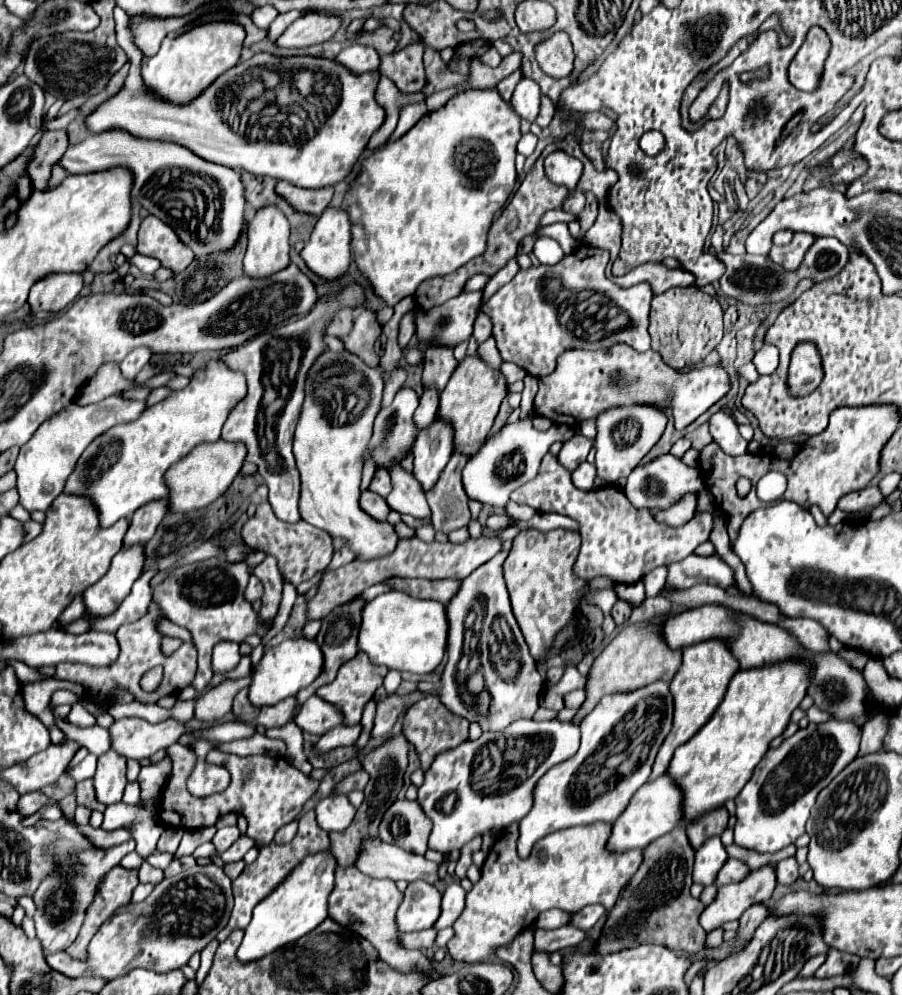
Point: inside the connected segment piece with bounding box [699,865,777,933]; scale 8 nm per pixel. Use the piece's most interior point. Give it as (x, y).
(731, 901)

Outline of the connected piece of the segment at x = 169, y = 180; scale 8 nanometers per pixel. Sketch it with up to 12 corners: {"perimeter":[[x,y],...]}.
{"perimeter":[[111,129],[69,145],[73,175],[133,173],[133,199],[197,257],[247,225],[241,175]]}

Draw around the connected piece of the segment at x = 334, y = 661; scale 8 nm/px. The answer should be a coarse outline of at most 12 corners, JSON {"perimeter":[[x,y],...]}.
{"perimeter":[[363,601],[335,607],[315,641],[323,651],[323,671],[297,693],[305,703],[357,649]]}

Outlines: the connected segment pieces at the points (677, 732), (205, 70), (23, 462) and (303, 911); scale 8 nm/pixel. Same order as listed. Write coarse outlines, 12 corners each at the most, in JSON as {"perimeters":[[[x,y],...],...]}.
{"perimeters":[[[719,639],[683,651],[673,727],[651,781],[711,719],[739,663]],[[199,25],[143,63],[147,89],[187,103],[235,67],[245,31]],[[147,401],[71,403],[15,463],[19,503],[47,511],[83,449]],[[309,855],[253,909],[241,963],[327,919],[335,857]]]}

